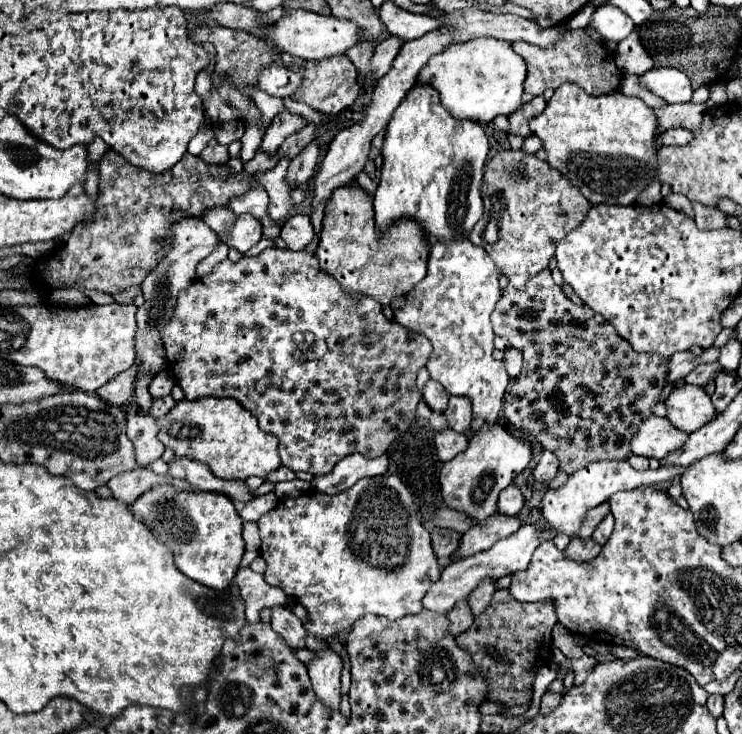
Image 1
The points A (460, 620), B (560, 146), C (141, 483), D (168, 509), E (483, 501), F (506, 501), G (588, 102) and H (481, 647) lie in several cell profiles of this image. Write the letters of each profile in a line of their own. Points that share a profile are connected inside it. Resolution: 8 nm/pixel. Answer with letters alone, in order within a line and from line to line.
A
B G
C
D
E
F
H

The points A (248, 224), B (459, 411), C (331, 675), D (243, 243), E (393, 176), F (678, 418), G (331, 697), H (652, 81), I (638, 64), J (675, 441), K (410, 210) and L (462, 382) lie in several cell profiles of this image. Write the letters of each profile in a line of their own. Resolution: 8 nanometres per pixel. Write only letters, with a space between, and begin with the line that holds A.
A D
B
C G
E K
F
H
I
J
L

